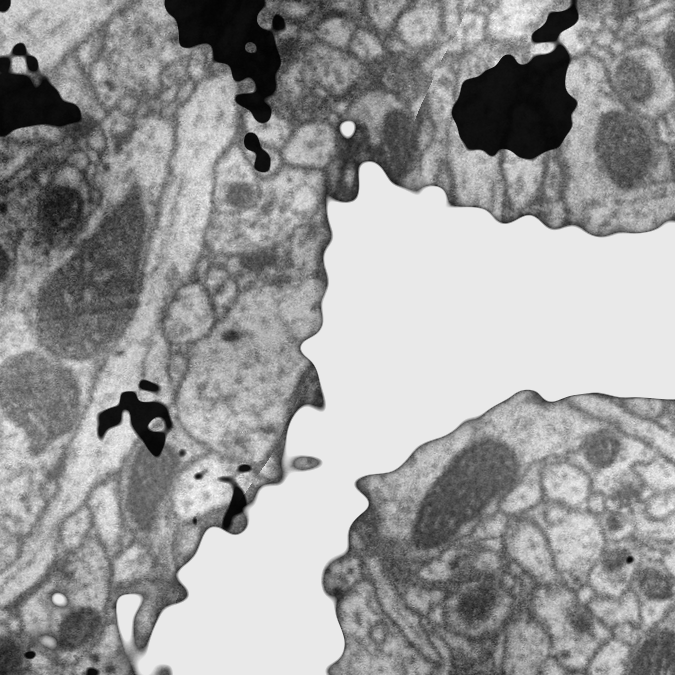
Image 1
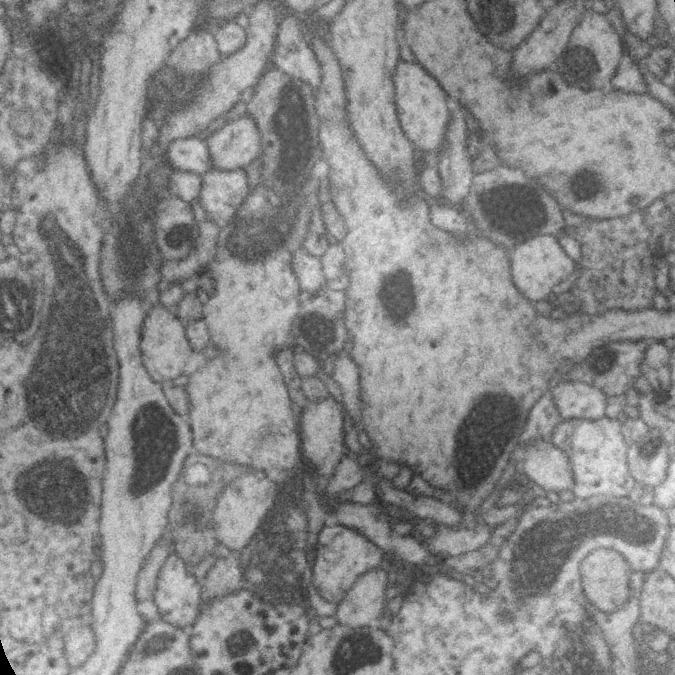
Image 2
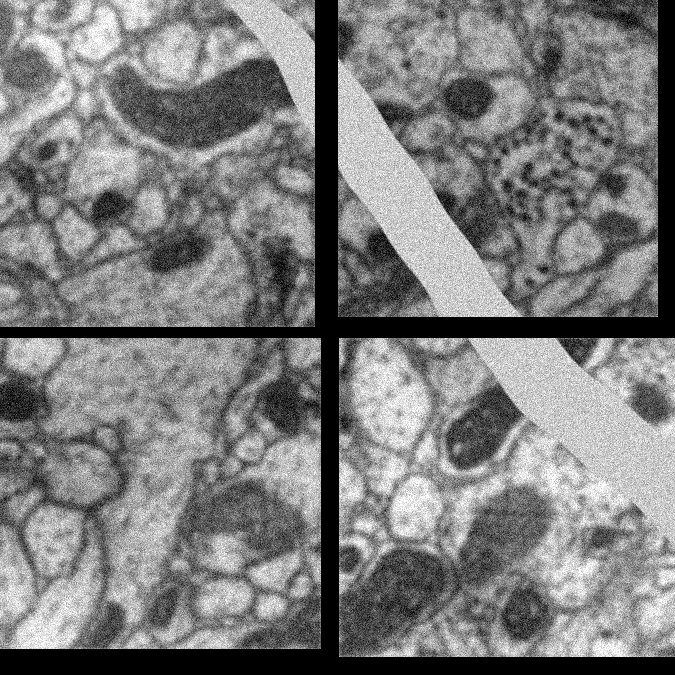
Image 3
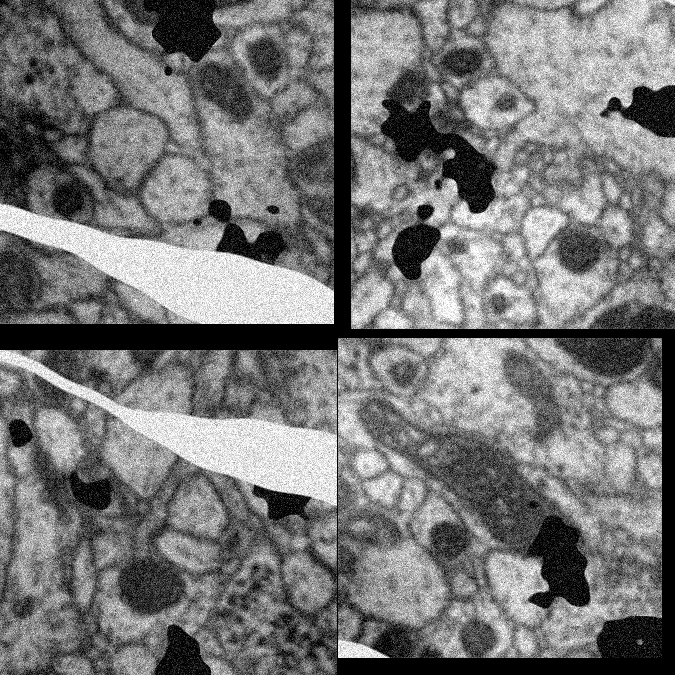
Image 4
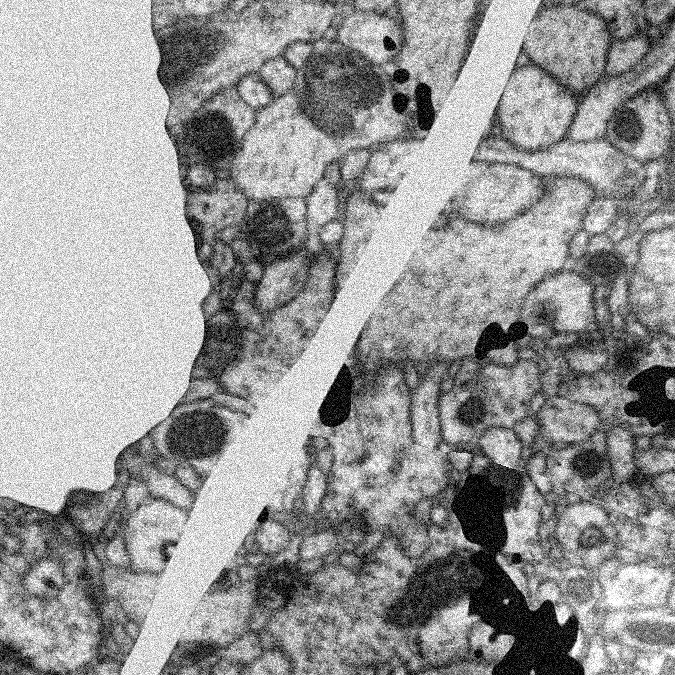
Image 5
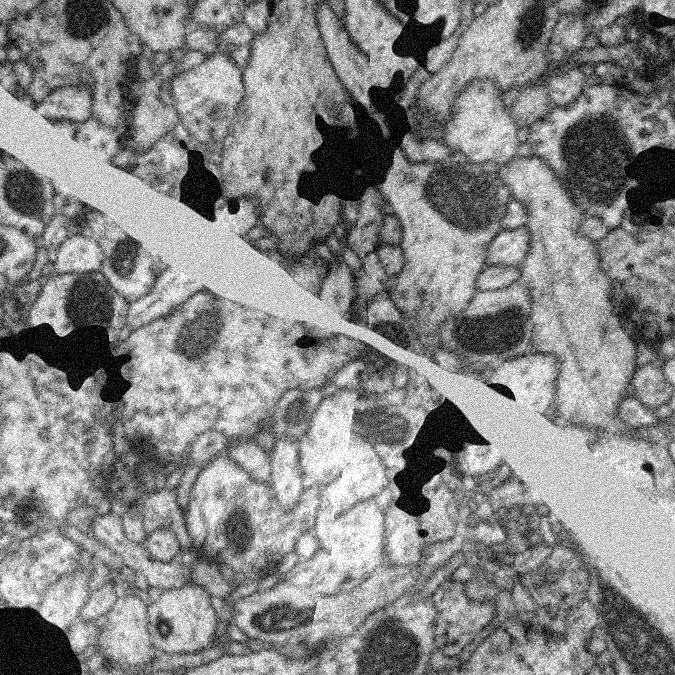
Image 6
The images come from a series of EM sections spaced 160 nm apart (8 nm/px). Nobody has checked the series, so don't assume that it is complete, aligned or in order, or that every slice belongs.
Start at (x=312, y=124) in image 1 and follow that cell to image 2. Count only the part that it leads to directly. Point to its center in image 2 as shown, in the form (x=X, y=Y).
(x=241, y=142)

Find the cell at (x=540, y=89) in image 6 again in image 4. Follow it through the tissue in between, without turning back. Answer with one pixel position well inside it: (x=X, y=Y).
(x=296, y=95)

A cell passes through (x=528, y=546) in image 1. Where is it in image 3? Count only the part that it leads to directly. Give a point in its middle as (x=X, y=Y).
(x=148, y=214)

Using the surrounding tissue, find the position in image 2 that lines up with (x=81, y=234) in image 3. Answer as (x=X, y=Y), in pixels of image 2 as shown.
(x=577, y=393)

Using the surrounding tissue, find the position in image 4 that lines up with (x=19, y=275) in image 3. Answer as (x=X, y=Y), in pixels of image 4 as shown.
(x=500, y=191)

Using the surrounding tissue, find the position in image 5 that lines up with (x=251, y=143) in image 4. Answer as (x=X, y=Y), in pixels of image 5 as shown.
(x=406, y=51)

